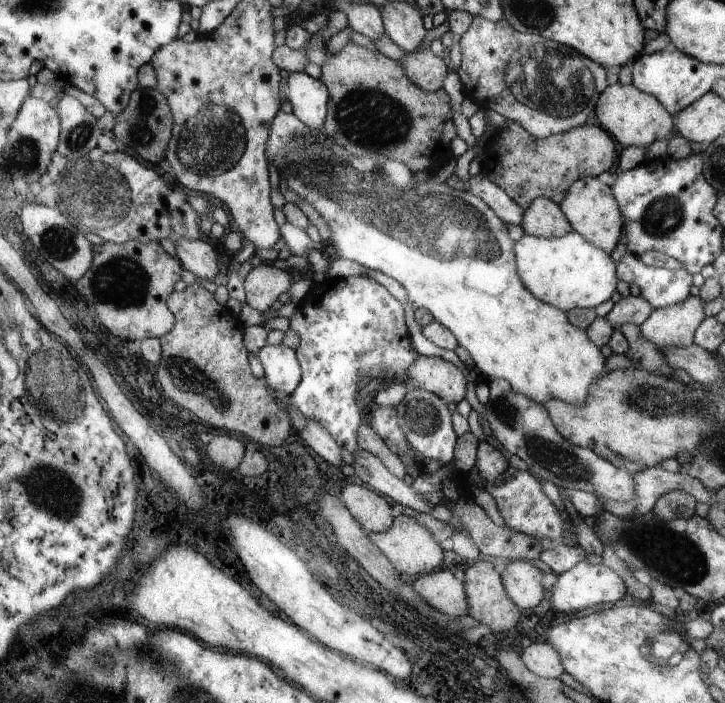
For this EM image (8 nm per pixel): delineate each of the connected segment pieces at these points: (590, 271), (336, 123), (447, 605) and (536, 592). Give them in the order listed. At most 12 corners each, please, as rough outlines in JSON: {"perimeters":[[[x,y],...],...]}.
{"perimeters":[[[574,231],[524,233],[517,272],[567,314],[616,292],[611,254]],[[352,42],[320,78],[322,128],[414,174],[452,156],[453,100]],[[448,569],[411,579],[436,610],[469,611],[464,582]],[[530,562],[502,572],[506,592],[521,610],[544,598],[542,572]]]}

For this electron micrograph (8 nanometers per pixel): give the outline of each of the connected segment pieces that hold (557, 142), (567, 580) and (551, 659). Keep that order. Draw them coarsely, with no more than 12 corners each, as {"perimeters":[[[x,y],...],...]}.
{"perimeters":[[[506,121],[478,156],[523,211],[616,162],[599,126],[544,139]],[[586,559],[558,576],[552,614],[627,600],[624,579]],[[546,640],[521,653],[525,667],[558,679],[565,672],[561,654]]]}

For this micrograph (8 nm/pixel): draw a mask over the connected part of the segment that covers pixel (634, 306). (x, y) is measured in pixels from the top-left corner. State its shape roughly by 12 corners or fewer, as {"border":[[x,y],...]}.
{"border":[[641,295],[622,297],[605,316],[615,328],[652,314]]}

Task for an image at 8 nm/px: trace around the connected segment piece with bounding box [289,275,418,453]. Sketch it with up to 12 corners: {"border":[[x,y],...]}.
{"border":[[368,275],[326,279],[289,322],[291,402],[356,451],[356,382],[417,360],[404,306]]}

